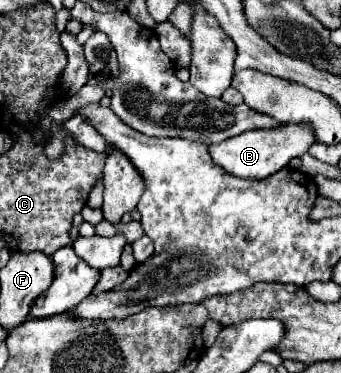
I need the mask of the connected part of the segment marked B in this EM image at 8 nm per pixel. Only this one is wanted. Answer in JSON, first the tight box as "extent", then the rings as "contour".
{"extent":[208,123,316,179],"contour":[[[282,123],[280,127],[274,129],[260,129],[260,131],[248,131],[244,135],[236,135],[224,143],[216,143],[208,147],[208,151],[212,159],[230,175],[244,179],[264,179],[286,167],[290,159],[302,157],[314,141],[316,135],[312,135],[312,127],[304,127],[304,123],[294,123],[294,125]]]}

